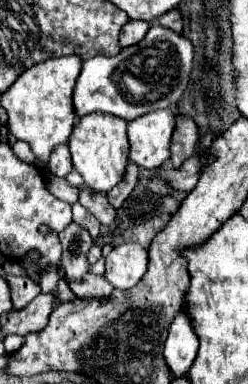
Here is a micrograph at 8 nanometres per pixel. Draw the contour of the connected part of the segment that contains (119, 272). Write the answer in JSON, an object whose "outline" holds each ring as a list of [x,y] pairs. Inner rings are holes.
{"outline":[[[124,243],[106,257],[106,279],[116,289],[132,289],[146,273],[148,253],[136,243]]]}

